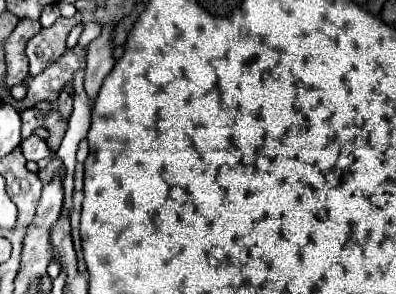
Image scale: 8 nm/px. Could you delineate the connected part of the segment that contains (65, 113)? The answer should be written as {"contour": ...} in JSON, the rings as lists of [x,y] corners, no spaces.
{"contour":[[[66,84],[60,92],[57,103],[60,114],[64,119],[68,119],[73,110],[73,94],[74,90],[71,84]]]}

